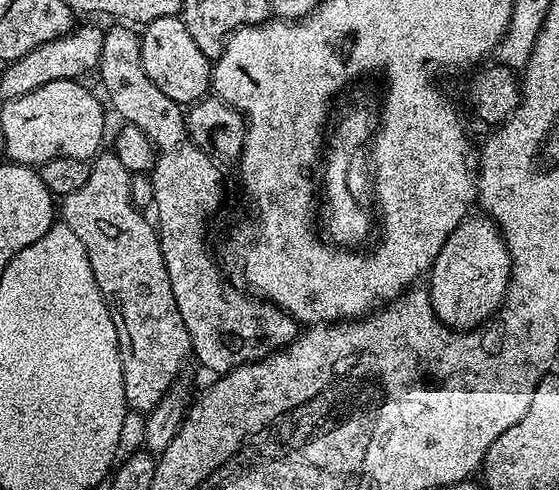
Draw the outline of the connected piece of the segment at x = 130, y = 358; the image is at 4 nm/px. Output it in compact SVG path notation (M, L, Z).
M104 151L99 154L91 162L91 169L89 171L89 178L82 187L78 188L72 194L66 194L62 197L64 203L64 217L62 217L63 224L70 227L70 231L74 231L74 235L78 235L78 240L82 242L82 247L86 247L86 259L90 259L90 271L94 271L94 283L98 283L98 291L102 295L102 299L106 303L109 315L112 316L112 322L116 328L116 338L118 339L118 347L120 348L120 366L122 367L122 379L124 380L124 399L129 406L132 405L136 409L143 409L149 411L155 408L156 404L162 399L167 392L173 389L177 384L176 376L180 373L180 368L184 365L184 360L190 357L190 350L192 348L192 341L188 337L186 331L186 323L182 323L182 315L178 311L178 303L174 299L174 291L170 283L170 275L166 271L166 263L164 256L160 250L160 238L157 230L154 228L153 222L148 221L143 217L141 210L138 208L135 201L132 200L132 176L126 167L122 167L122 163L117 159L115 152Z

